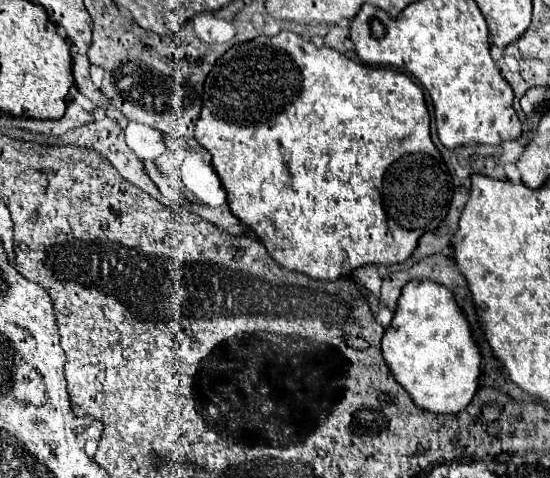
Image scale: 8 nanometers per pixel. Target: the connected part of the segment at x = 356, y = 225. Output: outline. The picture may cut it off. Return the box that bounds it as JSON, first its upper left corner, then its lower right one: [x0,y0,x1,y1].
[196,31,452,281]

